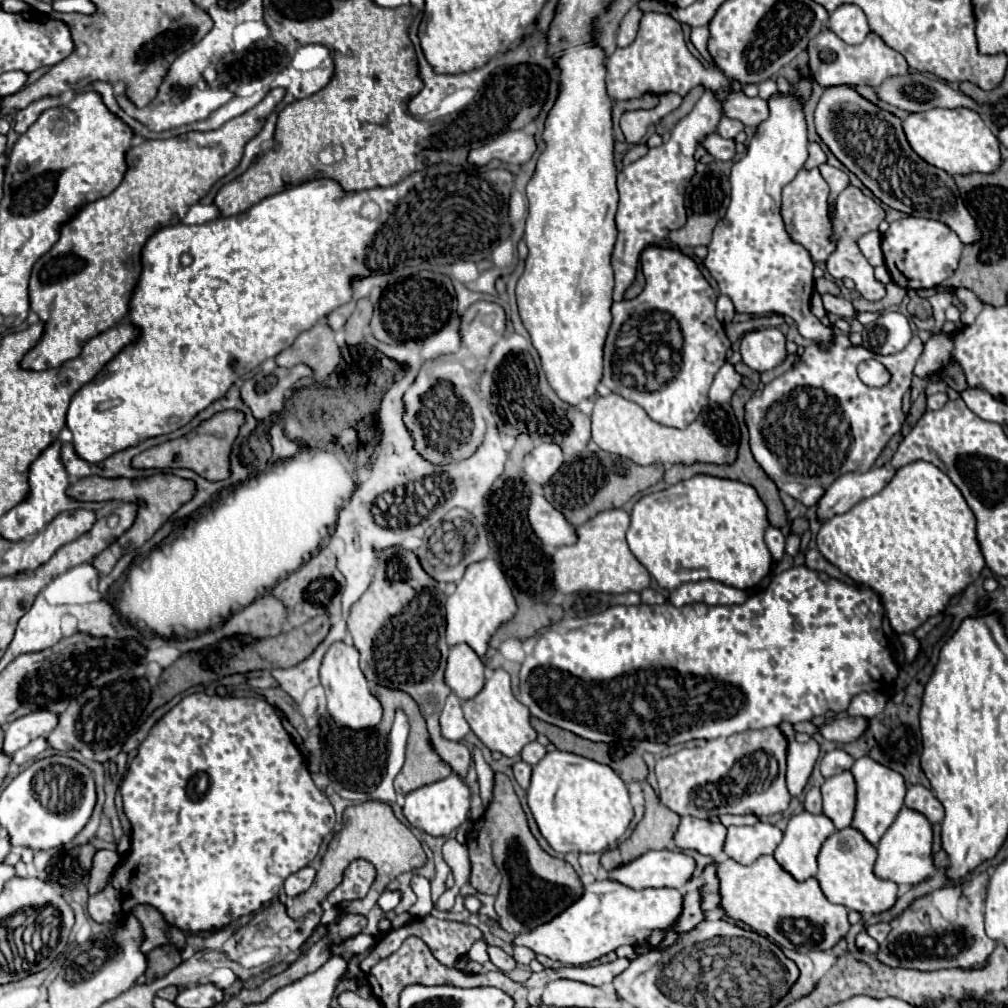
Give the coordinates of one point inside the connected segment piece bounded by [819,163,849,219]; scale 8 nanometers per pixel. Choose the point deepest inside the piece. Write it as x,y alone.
837,179

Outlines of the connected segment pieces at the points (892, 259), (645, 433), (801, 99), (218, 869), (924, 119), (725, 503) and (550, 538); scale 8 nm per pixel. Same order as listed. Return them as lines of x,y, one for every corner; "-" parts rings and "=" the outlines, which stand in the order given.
903,217
899,221
893,221
889,225
889,231
881,237
885,267
889,269
893,283
903,289
939,287
957,269
963,247
965,245
947,225
923,217
=
611,393
607,397
597,397
591,417
593,417
591,425
593,441
603,451
627,457
639,465
651,465
651,463
691,465
695,461
723,465
733,463
737,457
741,431
729,403
709,403
701,409
699,417
687,429
675,429
655,423
653,419
649,419
643,407
639,407
633,401
627,401
617,393
=
801,69
797,73
799,79
791,85
787,95
777,91
769,97
769,117
757,127
745,157
731,167
729,211
713,229
705,267
715,277
719,293
733,301
737,313
789,315
805,339
817,341
827,349
833,339
833,329
823,327
809,309
813,259
785,233
781,217
781,189
803,169
809,145
803,105
813,93
813,77
=
193,693
183,697
171,711
167,711
153,725
149,735
141,741
137,757
128,766
119,791
122,795
124,812
131,821
131,849
123,857
123,861
115,867
115,871
109,875
105,889
91,895
87,901
87,911
91,919
97,923
119,925
135,905
153,905
163,915
167,925
187,933
225,927
231,921
237,921
239,917
261,909
263,903
277,897
285,879
291,873
309,865
309,861
317,855
323,837
329,831
333,831
337,823
333,805
329,803
327,795
315,787
309,769
305,765
305,759
291,741
289,733
283,729
281,719
275,715
269,703
253,697
209,697
205,693
=
967,107
957,109
929,109
925,113
911,113
903,121
903,131
907,135
913,151
925,159
929,165
947,171
949,175
967,175
967,173
993,173
999,163
999,143
991,133
989,125
981,115
=
693,475
663,491
643,495
631,511
627,543
639,563
657,579
663,589
675,589
687,581
713,579
735,589
755,587
771,567
771,553
763,541
767,529
767,511
751,485
733,479
=
543,495
531,497
527,517
546,554
553,553
561,545
571,545
575,541
573,527
565,521
561,511
557,511

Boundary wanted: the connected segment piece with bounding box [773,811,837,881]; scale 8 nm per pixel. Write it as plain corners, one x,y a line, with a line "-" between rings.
807,811
793,815
787,823
787,829
783,833
781,845
775,849
775,859
777,863
795,879
795,881
807,881
809,877
817,875
817,855
827,837
831,837
837,829
825,815
811,815

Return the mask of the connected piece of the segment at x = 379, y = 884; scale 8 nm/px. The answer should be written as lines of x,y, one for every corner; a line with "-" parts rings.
365,801
361,805
351,805
343,813
343,827
333,835
333,839
331,839
331,843
329,843
329,847
327,847
327,851
325,851
325,855
321,859
321,867
319,867
319,871
315,875
315,881
313,881
311,889
307,893
301,893
294,898
290,907
287,907
288,915
293,919
301,919
308,912
321,907
320,904
326,899
327,893
333,891
341,883
341,875
343,875
345,867
353,859
371,861
375,865
375,869
377,869
377,879
375,879
368,894
363,899
344,901
337,908
340,913
367,916
369,911
376,905
379,895
387,889
389,881
393,881
397,875
401,875
405,871
421,867
427,857
425,857
425,853
421,849
421,843
411,833
411,829
395,817
391,805
381,803
381,801

